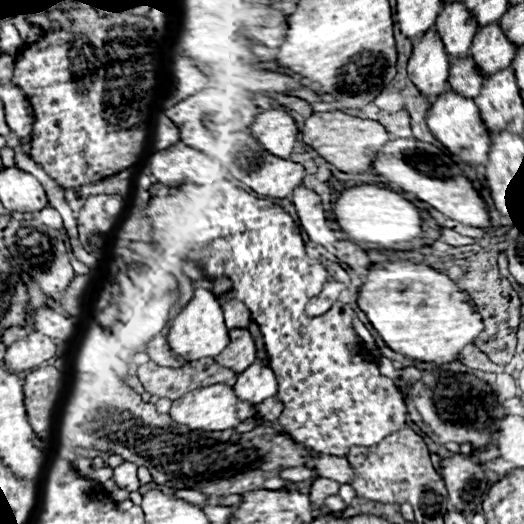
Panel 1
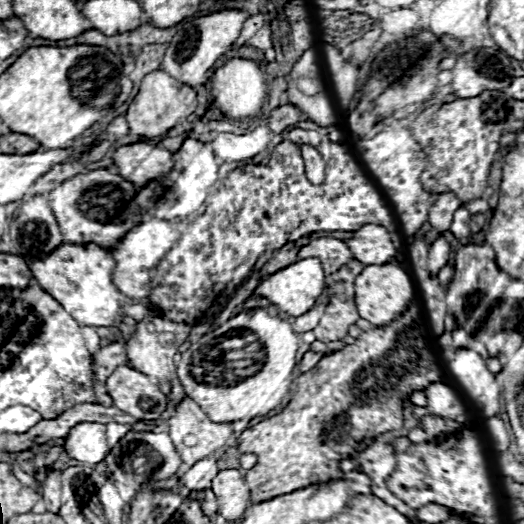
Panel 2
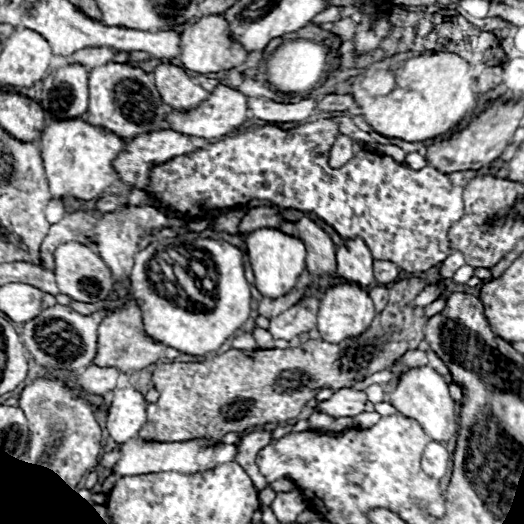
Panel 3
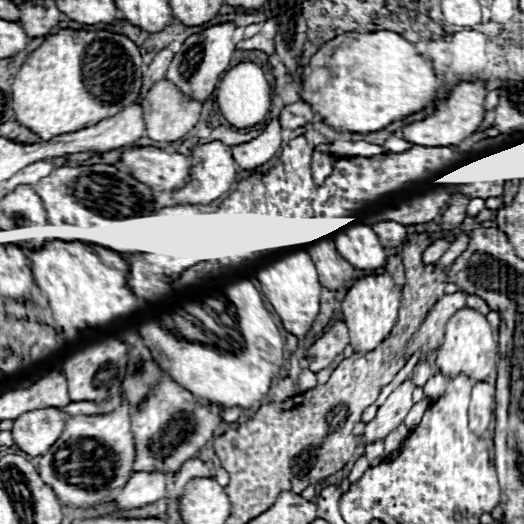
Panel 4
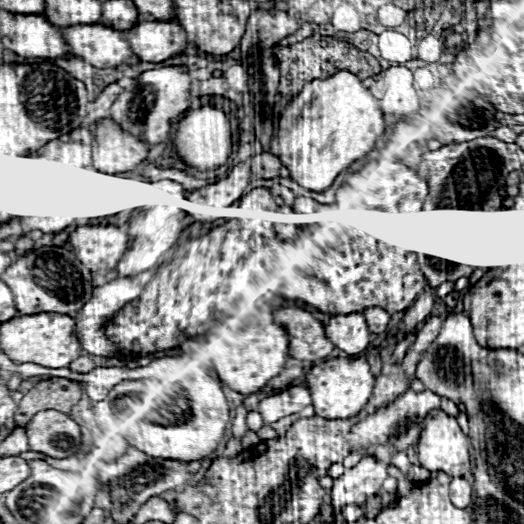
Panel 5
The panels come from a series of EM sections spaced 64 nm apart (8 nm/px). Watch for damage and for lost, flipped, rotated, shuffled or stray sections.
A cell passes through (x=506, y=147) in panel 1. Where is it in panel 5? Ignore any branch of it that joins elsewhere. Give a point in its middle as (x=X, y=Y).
(x=217, y=25)

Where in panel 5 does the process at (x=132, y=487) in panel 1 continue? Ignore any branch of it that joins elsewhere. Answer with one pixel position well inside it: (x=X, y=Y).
(x=368, y=479)

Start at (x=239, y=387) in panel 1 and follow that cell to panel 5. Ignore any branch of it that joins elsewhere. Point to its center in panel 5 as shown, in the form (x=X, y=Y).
(x=351, y=333)

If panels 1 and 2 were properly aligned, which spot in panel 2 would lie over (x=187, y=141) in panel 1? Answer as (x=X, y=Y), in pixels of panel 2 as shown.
(x=102, y=241)

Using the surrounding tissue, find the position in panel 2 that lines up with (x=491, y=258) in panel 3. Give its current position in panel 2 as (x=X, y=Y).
(x=481, y=186)

